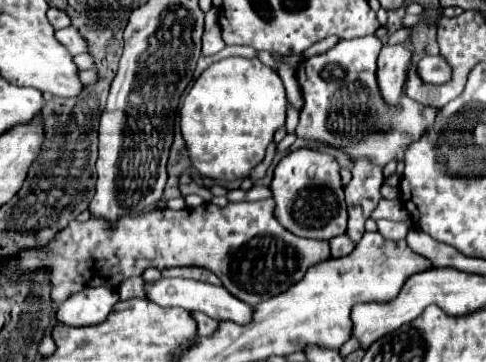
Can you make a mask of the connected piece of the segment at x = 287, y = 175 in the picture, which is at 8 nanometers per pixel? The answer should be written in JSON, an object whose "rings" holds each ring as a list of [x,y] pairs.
{"rings":[[[295,150],[281,158],[271,180],[271,194],[275,200],[275,218],[283,228],[301,238],[331,240],[347,230],[347,208],[339,176],[339,164],[333,156]]]}

